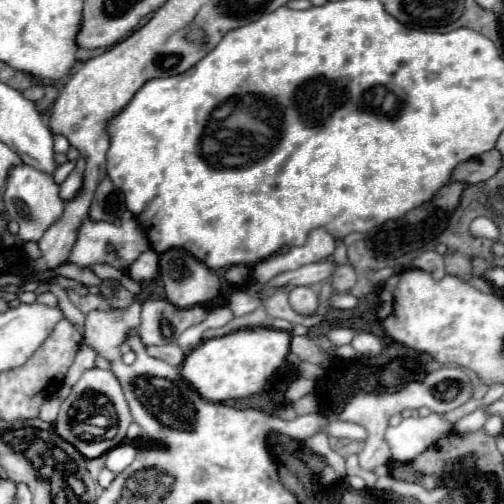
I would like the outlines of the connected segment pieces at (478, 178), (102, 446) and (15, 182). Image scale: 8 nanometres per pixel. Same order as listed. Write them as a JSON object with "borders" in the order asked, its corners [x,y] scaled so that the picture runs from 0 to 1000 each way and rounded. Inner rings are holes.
{"borders":[[[[970,298],[962,310],[950,313],[935,313],[919,325],[911,325],[899,345],[895,357],[903,361],[919,361],[919,365],[954,365],[962,357],[970,357],[994,329],[994,306],[990,298]]],[[[177,730],[141,770],[141,782],[121,798],[121,821],[109,837],[109,853],[125,873],[141,877],[169,909],[192,909],[240,881],[256,841],[256,806],[228,742],[220,734]]],[[[54,325],[22,329],[14,337],[14,365],[6,381],[6,421],[18,421],[18,433],[38,444],[38,472],[46,480],[73,480],[85,460],[121,429],[125,397],[117,393],[117,369],[105,361],[105,349],[85,345]]]]}

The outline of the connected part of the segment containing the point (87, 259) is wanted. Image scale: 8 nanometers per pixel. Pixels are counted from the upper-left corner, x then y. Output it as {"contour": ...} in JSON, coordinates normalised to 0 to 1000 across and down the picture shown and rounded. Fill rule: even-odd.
{"contour":[[[248,421],[240,429],[240,444],[220,444],[220,440],[185,440],[185,437],[169,437],[157,452],[157,472],[153,472],[153,484],[145,488],[141,496],[141,508],[137,508],[137,520],[153,524],[153,528],[165,528],[165,532],[177,532],[185,524],[220,524],[228,532],[252,532],[260,528],[272,508],[280,500],[288,500],[296,492],[296,480],[292,480],[292,464],[284,464],[284,452],[276,448],[276,440],[268,437],[268,429],[260,421]]]}

